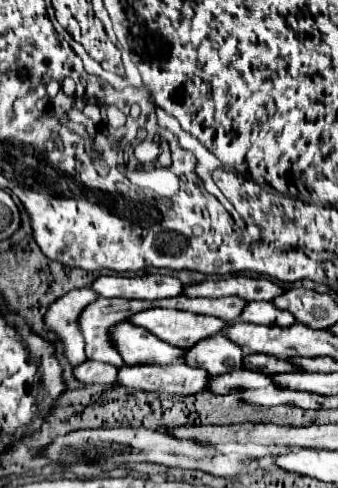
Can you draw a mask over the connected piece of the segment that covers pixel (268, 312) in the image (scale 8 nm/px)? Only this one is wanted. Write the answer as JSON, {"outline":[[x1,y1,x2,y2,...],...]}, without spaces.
{"outline":[[245,303,245,311,241,311,241,321,257,323,257,325,279,325,289,327,295,323,295,317,289,311,277,309,273,303]]}

